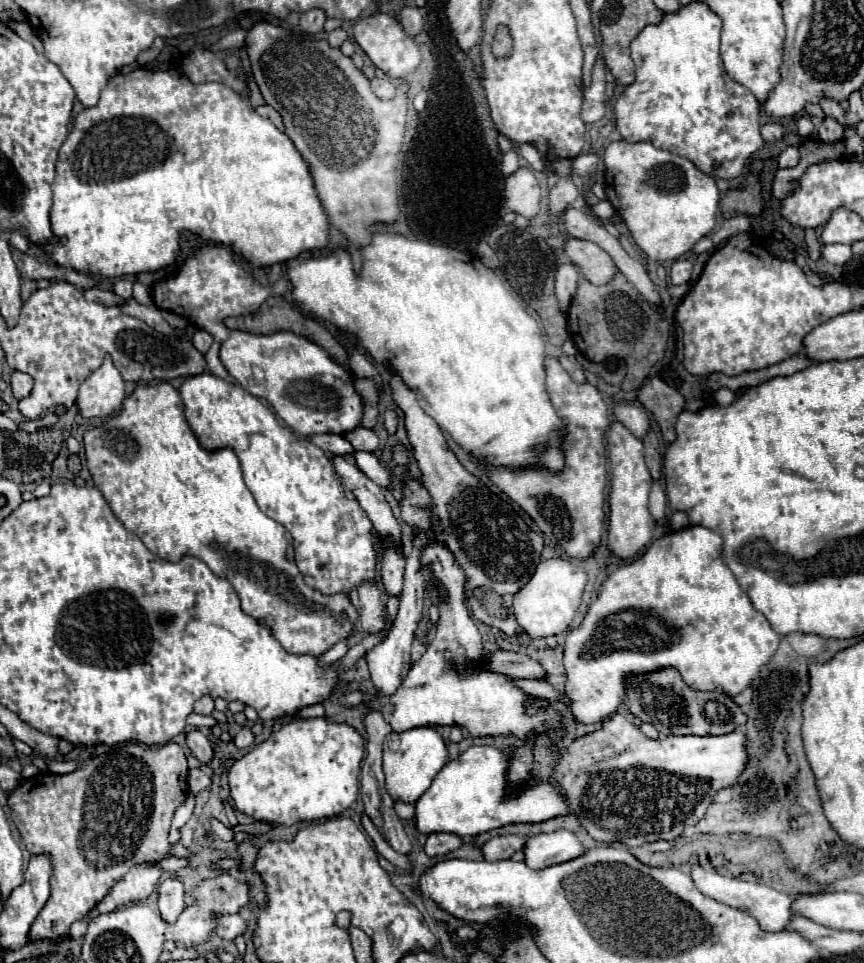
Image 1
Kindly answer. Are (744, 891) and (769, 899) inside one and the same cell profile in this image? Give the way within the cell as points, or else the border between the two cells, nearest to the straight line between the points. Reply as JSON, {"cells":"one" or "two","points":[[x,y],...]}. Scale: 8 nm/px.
{"cells":"one","points":[[755,893]]}

